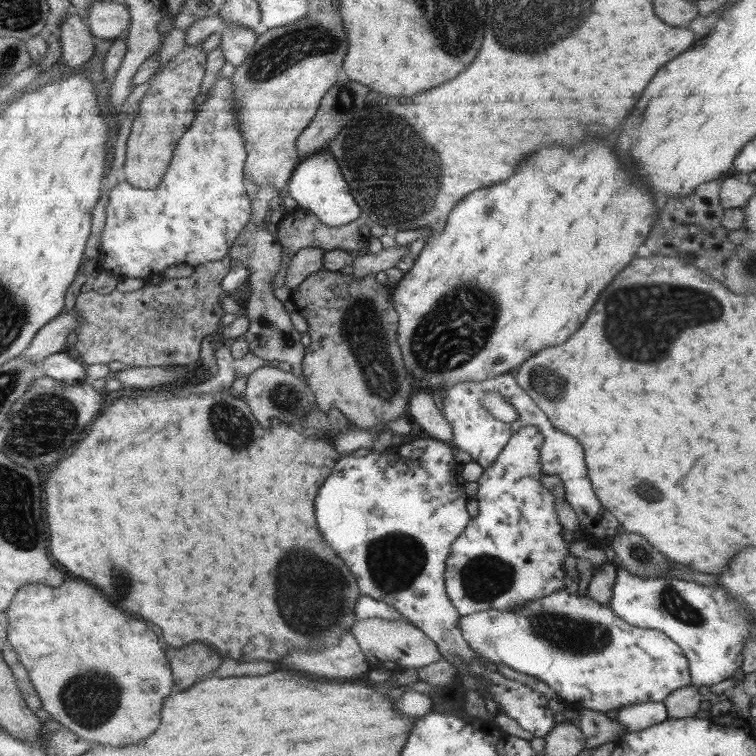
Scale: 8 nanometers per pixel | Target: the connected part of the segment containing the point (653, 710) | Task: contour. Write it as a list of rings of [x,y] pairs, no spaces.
[[[641,702],[641,704],[625,706],[618,711],[616,718],[621,724],[620,729],[626,728],[626,733],[644,730],[652,724],[655,725],[670,718],[663,702]]]

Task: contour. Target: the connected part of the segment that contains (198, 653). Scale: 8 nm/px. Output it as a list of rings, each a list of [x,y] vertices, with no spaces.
[[[200,642],[188,644],[182,650],[168,648],[166,656],[172,666],[174,680],[180,688],[190,688],[192,682],[198,682],[204,676],[212,676],[208,672],[214,672],[222,662],[216,650]]]

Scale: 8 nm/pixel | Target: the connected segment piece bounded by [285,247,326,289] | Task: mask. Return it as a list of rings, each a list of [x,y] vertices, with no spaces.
[[[306,247],[296,252],[289,264],[285,285],[290,289],[296,288],[309,274],[322,269],[325,251]]]

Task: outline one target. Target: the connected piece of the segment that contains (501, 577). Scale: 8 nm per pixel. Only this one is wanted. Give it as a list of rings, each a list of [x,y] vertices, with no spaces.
[[[522,427],[509,438],[492,466],[483,470],[477,480],[478,516],[464,527],[464,532],[452,542],[446,559],[445,591],[454,608],[466,616],[484,610],[514,610],[523,604],[548,596],[567,586],[570,579],[564,573],[562,560],[569,554],[568,543],[562,538],[562,529],[556,518],[555,498],[540,483],[540,449],[544,435],[536,427]]]

